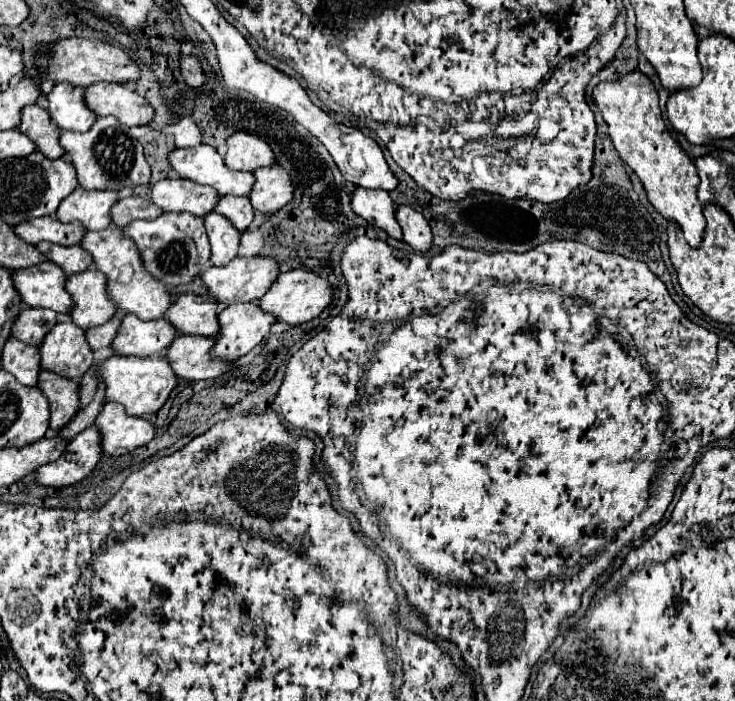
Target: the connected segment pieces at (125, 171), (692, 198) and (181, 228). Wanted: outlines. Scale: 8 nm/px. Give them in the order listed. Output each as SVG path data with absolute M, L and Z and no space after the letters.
M104 116L94 122L94 126L84 134L60 134L60 144L72 158L76 168L78 184L84 190L116 190L130 192L138 184L150 180L150 166L144 158L142 144L130 134L130 128L118 124L114 116Z
M640 70L628 72L618 80L600 82L594 88L594 104L602 112L608 134L618 150L620 158L638 174L642 180L650 204L668 220L678 222L688 244L700 246L702 232L706 226L704 206L698 200L698 174L690 156L672 138L658 106L658 94L652 80Z
M162 214L150 222L134 220L122 228L122 234L138 246L144 268L170 288L190 284L210 260L210 244L204 230L204 218L194 214Z

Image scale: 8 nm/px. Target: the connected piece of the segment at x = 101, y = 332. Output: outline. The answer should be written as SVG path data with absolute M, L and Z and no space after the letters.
M114 314L106 324L86 330L86 340L88 340L90 348L92 348L92 350L98 350L98 348L110 346L110 342L114 340L116 330L118 330L118 326L120 326L120 320L122 320L122 316L120 316L120 314Z

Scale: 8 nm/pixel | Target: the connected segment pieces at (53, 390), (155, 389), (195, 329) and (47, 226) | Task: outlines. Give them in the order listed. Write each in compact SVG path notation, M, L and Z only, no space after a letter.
M42 370L38 374L38 390L42 390L50 404L50 432L58 432L78 410L78 384Z
M162 354L154 358L110 356L96 366L96 376L106 386L106 400L122 404L130 416L146 416L160 410L176 386L176 376Z
M180 294L166 310L164 318L168 318L168 322L176 328L178 334L204 336L204 338L218 334L216 302L210 300L210 296Z
M44 216L44 218L30 220L30 222L22 222L22 224L14 226L14 232L26 244L38 244L42 240L48 240L52 244L62 246L78 244L78 238L82 238L82 234L84 234L82 226L62 224L54 216Z

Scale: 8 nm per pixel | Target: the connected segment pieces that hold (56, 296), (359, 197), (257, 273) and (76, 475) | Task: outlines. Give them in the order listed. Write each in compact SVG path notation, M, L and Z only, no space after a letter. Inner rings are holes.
M52 262L12 270L12 278L26 306L50 309L60 314L70 310L70 294L66 294L66 288L62 286L62 282L66 282L66 274L62 274L62 270Z
M356 186L352 192L352 210L368 224L386 230L396 240L402 240L402 230L394 216L394 204L386 190L368 190Z
M236 256L230 264L226 266L210 266L202 272L202 282L206 284L210 296L216 302L222 304L240 304L240 302L254 302L266 294L274 278L278 276L278 264L272 258L262 258L262 256L252 256L252 258L240 258Z
M86 428L82 434L78 434L68 442L64 454L58 460L40 466L34 472L36 482L52 488L76 484L94 470L100 456L102 452L100 452L98 430Z

